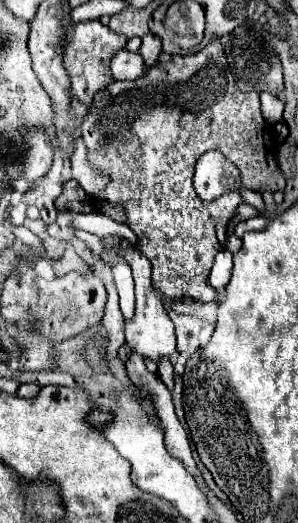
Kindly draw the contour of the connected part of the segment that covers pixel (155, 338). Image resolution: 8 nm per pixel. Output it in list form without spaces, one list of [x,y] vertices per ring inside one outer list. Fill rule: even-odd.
[[[114,239],[114,245],[116,245],[116,253],[128,261],[128,265],[132,267],[132,275],[134,275],[134,281],[136,281],[136,313],[134,313],[134,319],[132,321],[126,321],[126,343],[130,349],[134,349],[136,353],[144,355],[146,359],[154,361],[156,365],[160,363],[162,357],[168,357],[170,361],[174,359],[172,355],[176,353],[176,335],[174,335],[174,325],[168,317],[168,313],[164,311],[162,307],[162,299],[160,295],[152,289],[150,285],[150,261],[134,251],[126,239]]]

